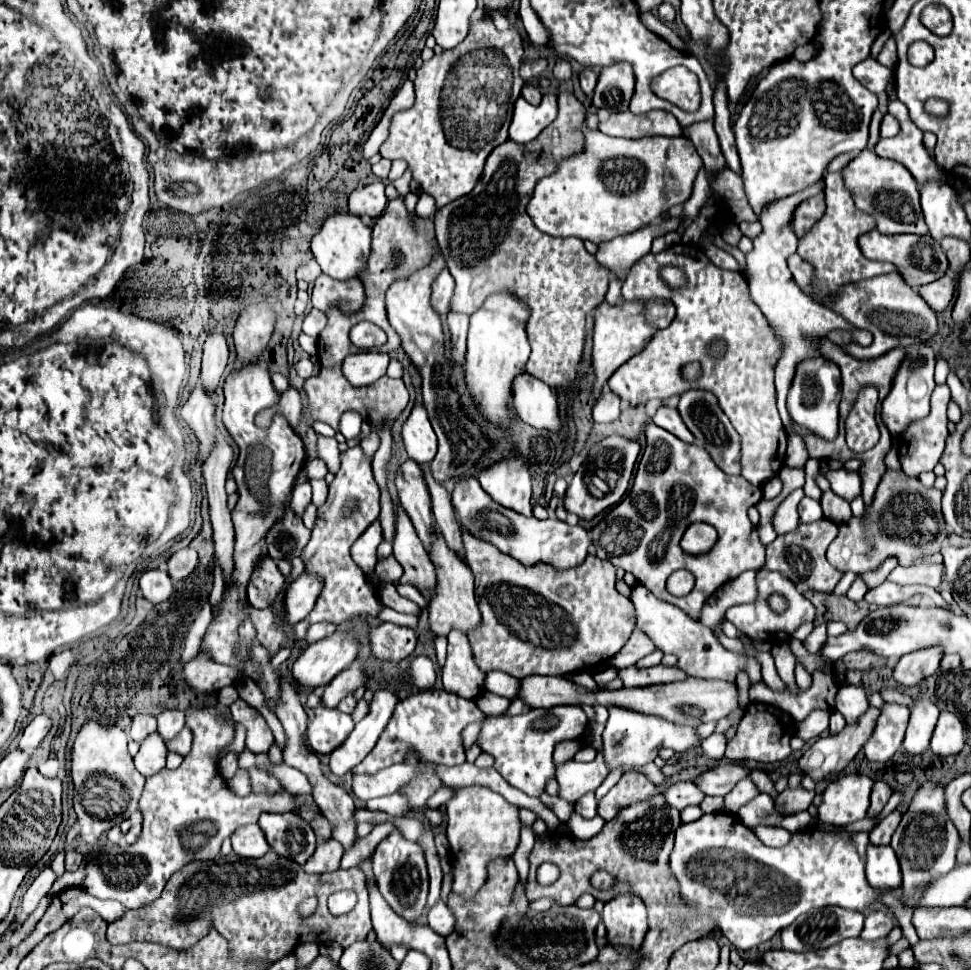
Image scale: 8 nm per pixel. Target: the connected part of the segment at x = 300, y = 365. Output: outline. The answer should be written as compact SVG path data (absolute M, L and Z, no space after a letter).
M303 357L303 359L299 359L299 361L297 361L295 369L297 369L297 375L299 375L301 379L309 379L309 377L313 377L315 363L313 363L309 357Z

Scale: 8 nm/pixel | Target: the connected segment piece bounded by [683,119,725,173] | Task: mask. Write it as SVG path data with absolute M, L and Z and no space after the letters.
M705 119L701 123L693 123L683 129L683 135L689 135L689 139L695 143L699 155L703 157L705 169L709 173L715 173L725 167L725 159L721 155L719 143L717 143L717 133L713 127L713 119Z

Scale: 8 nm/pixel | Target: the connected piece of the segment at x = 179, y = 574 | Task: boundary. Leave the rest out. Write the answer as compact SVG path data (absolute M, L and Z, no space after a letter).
M185 547L185 549L179 549L177 553L171 555L171 559L167 561L169 565L169 575L173 581L181 581L185 577L189 577L195 567L199 563L199 557L197 557L197 551L191 549L191 547Z

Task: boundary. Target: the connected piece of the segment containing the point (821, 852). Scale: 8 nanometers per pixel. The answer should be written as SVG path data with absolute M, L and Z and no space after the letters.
M725 811L705 813L701 819L679 825L675 831L675 845L669 857L669 867L679 883L681 899L687 907L705 913L717 929L731 941L733 947L747 951L777 935L781 929L791 925L801 913L815 907L839 905L851 911L867 911L871 905L881 903L883 895L893 895L899 901L905 899L903 889L877 889L867 883L865 863L857 853L853 831L825 831L821 827L795 831L785 847L763 845L749 827L745 827L735 815Z

